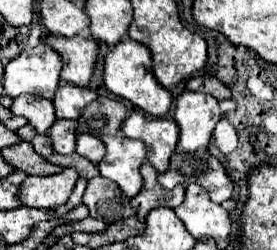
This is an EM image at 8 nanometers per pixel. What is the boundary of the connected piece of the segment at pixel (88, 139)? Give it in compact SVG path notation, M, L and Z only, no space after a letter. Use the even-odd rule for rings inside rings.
M81 134L77 138L77 152L85 158L89 158L93 164L99 164L103 160L105 154L105 146L101 144L99 138L89 136L89 134Z

